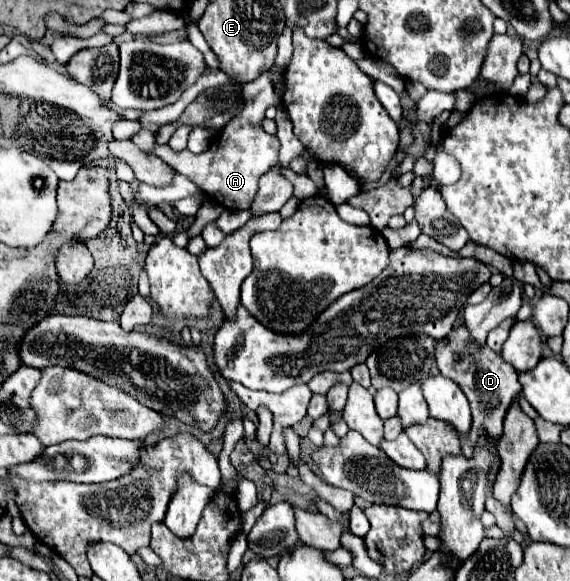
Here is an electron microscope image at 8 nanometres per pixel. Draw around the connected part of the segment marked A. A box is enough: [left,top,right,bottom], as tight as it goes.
[131,71,279,211]

